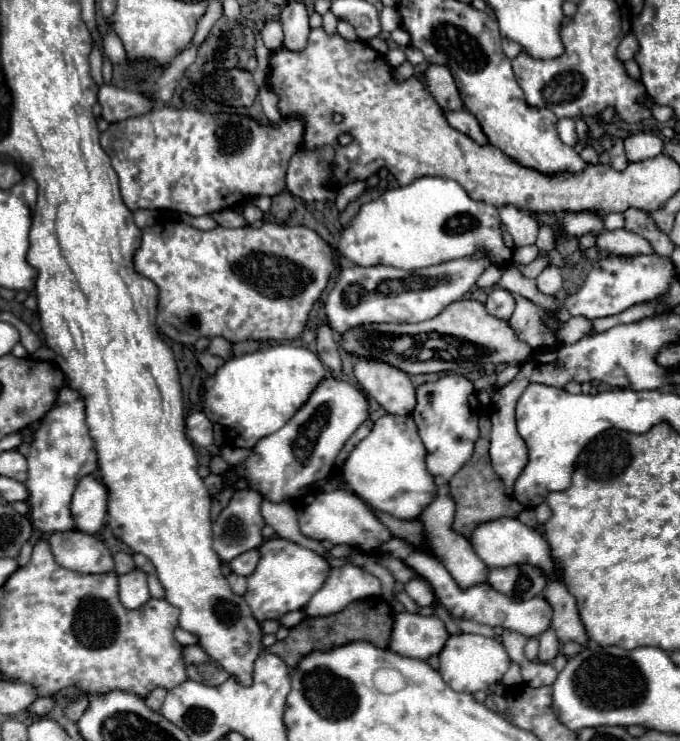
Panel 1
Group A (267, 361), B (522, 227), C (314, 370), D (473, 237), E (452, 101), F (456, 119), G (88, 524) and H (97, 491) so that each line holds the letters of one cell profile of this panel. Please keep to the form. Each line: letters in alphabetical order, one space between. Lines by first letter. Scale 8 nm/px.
A C
B
D
E
F
G H

